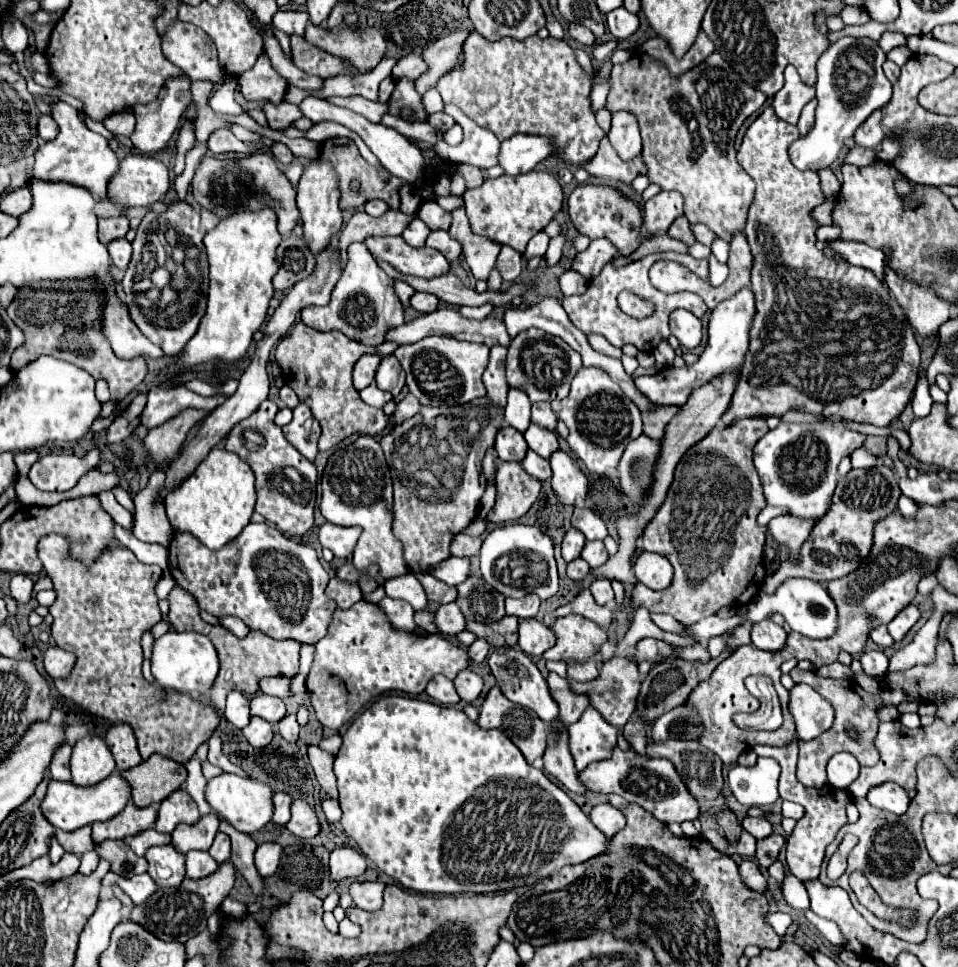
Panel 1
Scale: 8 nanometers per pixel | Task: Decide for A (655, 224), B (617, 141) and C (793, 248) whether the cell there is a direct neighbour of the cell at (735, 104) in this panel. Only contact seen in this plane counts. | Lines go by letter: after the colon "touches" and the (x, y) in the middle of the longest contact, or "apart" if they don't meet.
A: touches (681, 195)
B: touches (638, 125)
C: touches (754, 187)

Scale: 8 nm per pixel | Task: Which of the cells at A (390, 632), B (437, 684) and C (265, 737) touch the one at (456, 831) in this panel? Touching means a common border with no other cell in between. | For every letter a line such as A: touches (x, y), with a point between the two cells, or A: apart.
A: touches (362, 710)
B: touches (445, 704)
C: apart

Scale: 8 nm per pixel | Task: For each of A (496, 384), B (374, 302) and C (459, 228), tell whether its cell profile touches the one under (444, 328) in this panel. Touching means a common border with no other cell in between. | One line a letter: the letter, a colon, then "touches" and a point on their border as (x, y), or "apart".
A: touches (499, 345)
B: touches (392, 328)
C: apart

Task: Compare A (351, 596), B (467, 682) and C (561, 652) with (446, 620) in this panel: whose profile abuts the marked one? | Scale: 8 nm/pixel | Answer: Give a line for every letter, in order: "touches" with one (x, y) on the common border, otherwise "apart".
A: apart
B: apart
C: apart

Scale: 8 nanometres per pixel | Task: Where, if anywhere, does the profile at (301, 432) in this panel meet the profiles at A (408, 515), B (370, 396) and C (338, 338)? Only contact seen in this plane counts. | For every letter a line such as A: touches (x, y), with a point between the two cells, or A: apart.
A: apart
B: apart
C: touches (315, 419)

